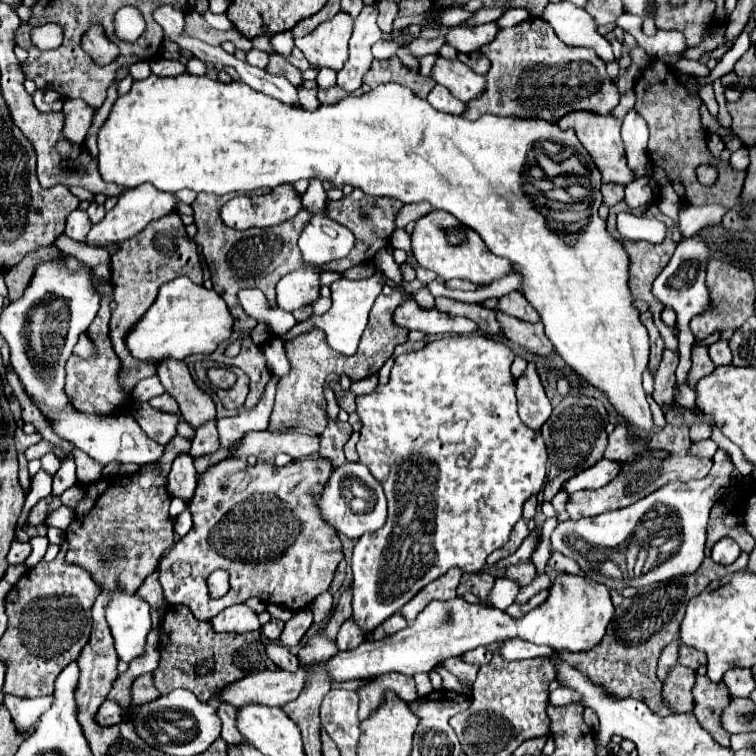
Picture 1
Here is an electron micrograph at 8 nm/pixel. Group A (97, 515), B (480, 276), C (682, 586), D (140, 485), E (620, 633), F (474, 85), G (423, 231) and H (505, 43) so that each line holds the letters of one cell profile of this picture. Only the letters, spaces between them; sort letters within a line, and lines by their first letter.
A D
B G
C E
F
H

